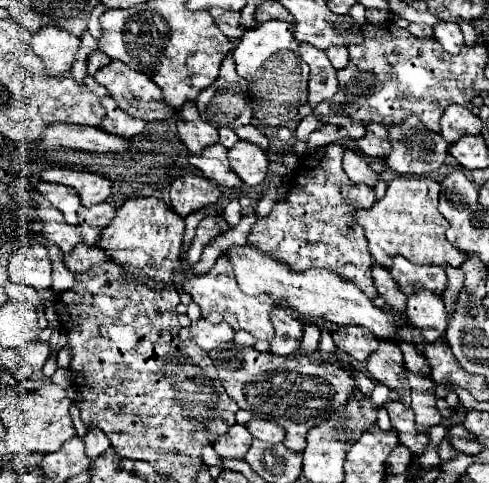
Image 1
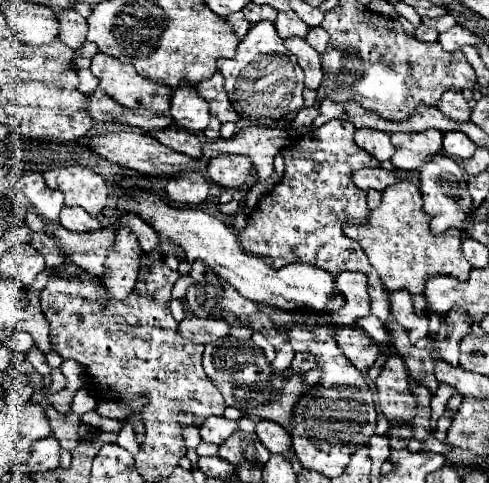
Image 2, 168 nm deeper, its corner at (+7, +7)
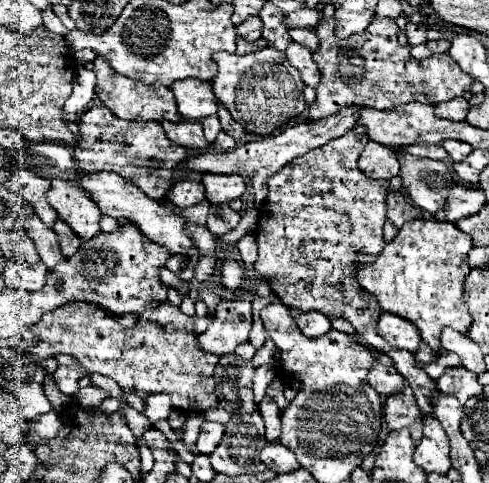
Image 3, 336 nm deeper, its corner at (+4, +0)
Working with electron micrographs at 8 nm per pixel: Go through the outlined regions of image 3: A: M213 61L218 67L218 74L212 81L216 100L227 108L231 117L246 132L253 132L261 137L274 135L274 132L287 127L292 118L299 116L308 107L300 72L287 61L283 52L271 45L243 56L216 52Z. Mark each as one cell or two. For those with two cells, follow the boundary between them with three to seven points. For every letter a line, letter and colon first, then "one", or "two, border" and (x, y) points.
A: one

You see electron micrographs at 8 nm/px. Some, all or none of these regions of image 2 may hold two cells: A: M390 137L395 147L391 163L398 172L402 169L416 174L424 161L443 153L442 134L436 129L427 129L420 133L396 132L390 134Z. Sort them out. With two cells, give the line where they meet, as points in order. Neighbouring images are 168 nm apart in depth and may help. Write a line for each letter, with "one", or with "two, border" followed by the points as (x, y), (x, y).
A: one

